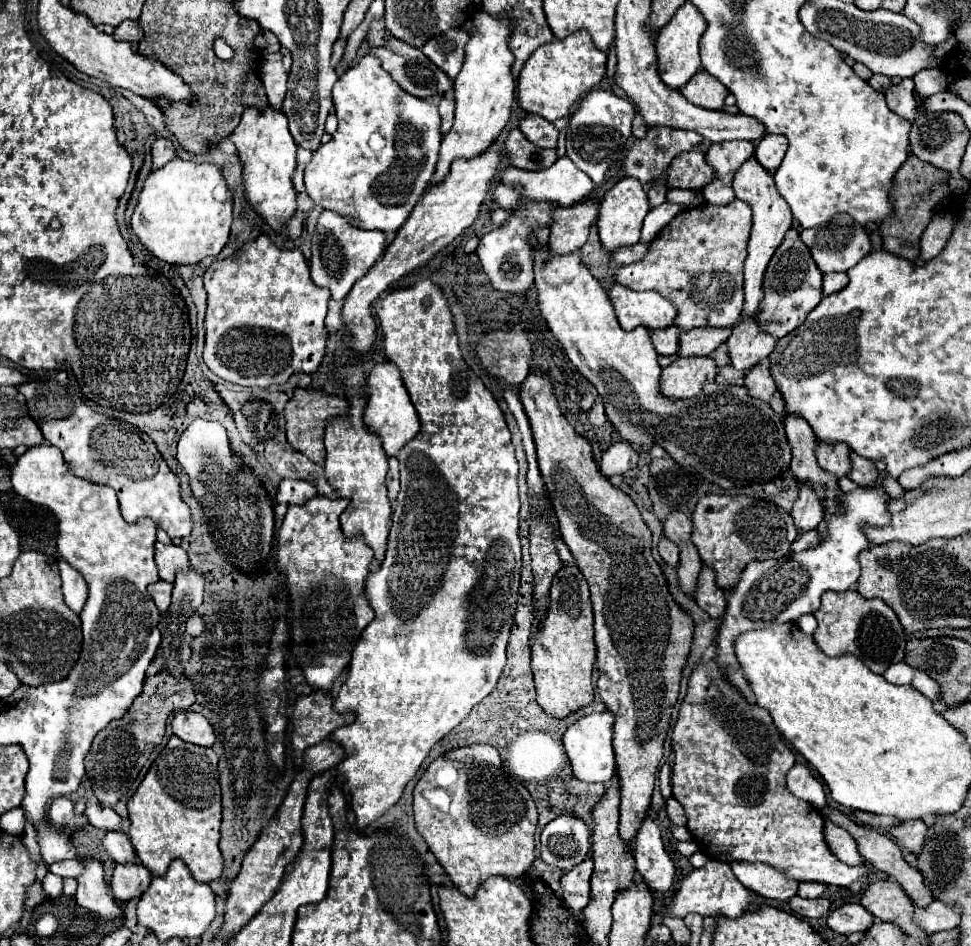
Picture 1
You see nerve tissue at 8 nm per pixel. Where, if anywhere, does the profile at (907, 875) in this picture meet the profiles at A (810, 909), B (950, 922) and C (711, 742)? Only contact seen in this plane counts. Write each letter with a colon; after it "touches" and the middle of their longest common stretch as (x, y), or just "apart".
A: apart
B: touches (925, 905)
C: touches (822, 815)

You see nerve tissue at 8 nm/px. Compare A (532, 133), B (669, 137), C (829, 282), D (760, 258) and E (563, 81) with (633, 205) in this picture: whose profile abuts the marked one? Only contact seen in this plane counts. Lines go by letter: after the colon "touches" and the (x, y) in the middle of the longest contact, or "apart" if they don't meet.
A: apart
B: touches (636, 179)
C: apart
D: apart
E: apart

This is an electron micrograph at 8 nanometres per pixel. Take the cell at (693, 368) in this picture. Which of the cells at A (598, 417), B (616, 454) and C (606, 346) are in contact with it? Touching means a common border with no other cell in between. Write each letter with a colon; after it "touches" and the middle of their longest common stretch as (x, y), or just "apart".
A: apart
B: apart
C: touches (679, 398)

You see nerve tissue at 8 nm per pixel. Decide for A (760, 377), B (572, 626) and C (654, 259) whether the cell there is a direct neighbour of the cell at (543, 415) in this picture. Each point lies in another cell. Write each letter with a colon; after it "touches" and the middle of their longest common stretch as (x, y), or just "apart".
A: apart
B: touches (592, 609)
C: apart

